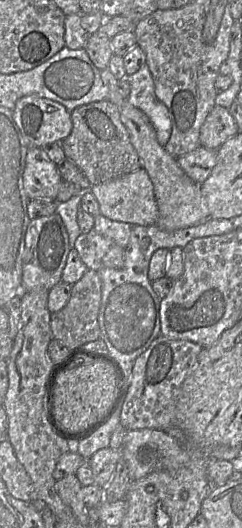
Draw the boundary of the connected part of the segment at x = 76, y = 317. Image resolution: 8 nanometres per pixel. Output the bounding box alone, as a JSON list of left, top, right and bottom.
[51,269,101,352]

